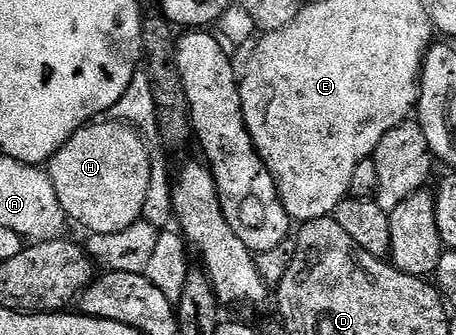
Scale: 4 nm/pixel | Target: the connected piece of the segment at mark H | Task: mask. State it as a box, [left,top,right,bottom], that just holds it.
[47,119,153,234]

